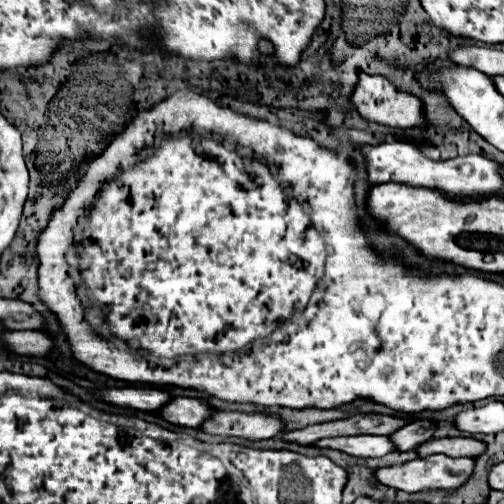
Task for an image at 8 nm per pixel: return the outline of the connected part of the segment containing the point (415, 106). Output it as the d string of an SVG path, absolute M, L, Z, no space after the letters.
M362 74L350 96L350 104L368 122L378 122L378 124L384 124L390 128L400 128L400 130L408 130L412 127L425 129L427 127L428 120L424 114L424 102L418 96L396 88L386 76Z

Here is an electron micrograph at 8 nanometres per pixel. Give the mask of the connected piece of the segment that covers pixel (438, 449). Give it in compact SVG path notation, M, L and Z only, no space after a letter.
M458 436L458 438L434 438L426 444L418 446L418 454L430 456L430 454L446 454L446 456L470 456L478 458L488 444L484 440L476 440L470 436Z

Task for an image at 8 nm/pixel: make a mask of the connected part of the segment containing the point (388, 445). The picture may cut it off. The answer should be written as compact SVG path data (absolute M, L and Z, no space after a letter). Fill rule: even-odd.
M360 434L352 438L324 438L324 440L318 440L316 446L334 448L334 450L346 452L350 456L360 456L360 458L386 456L388 452L396 448L390 436L372 436L372 434Z

